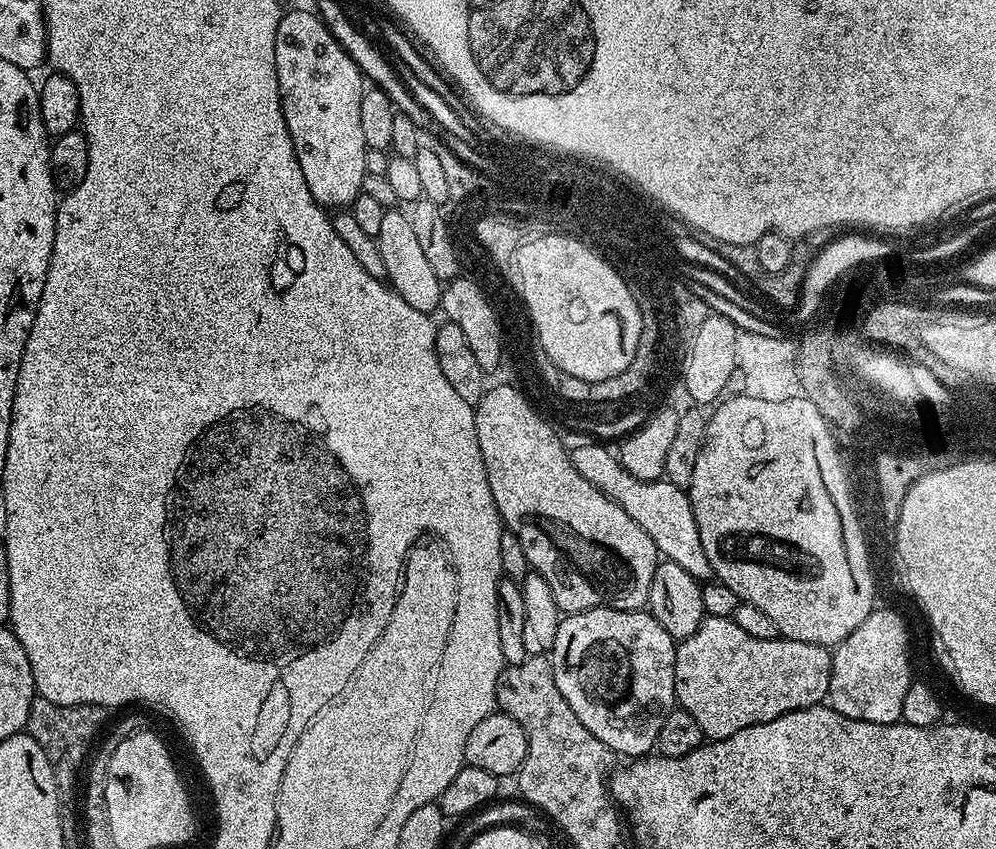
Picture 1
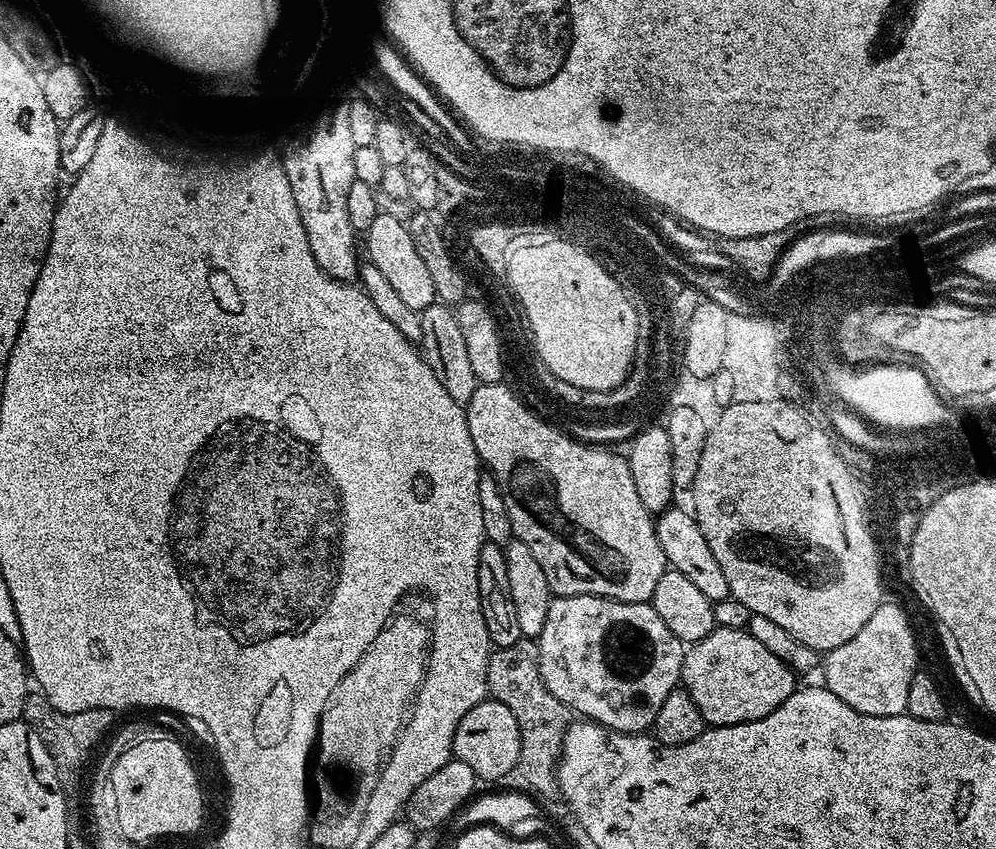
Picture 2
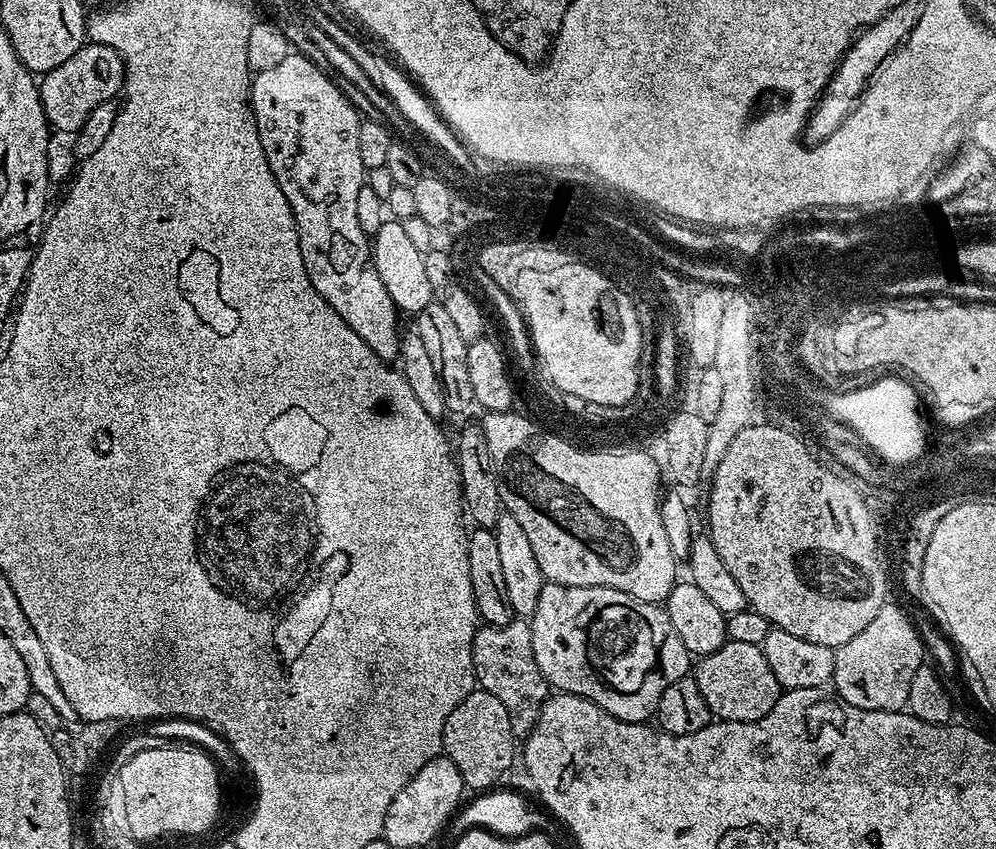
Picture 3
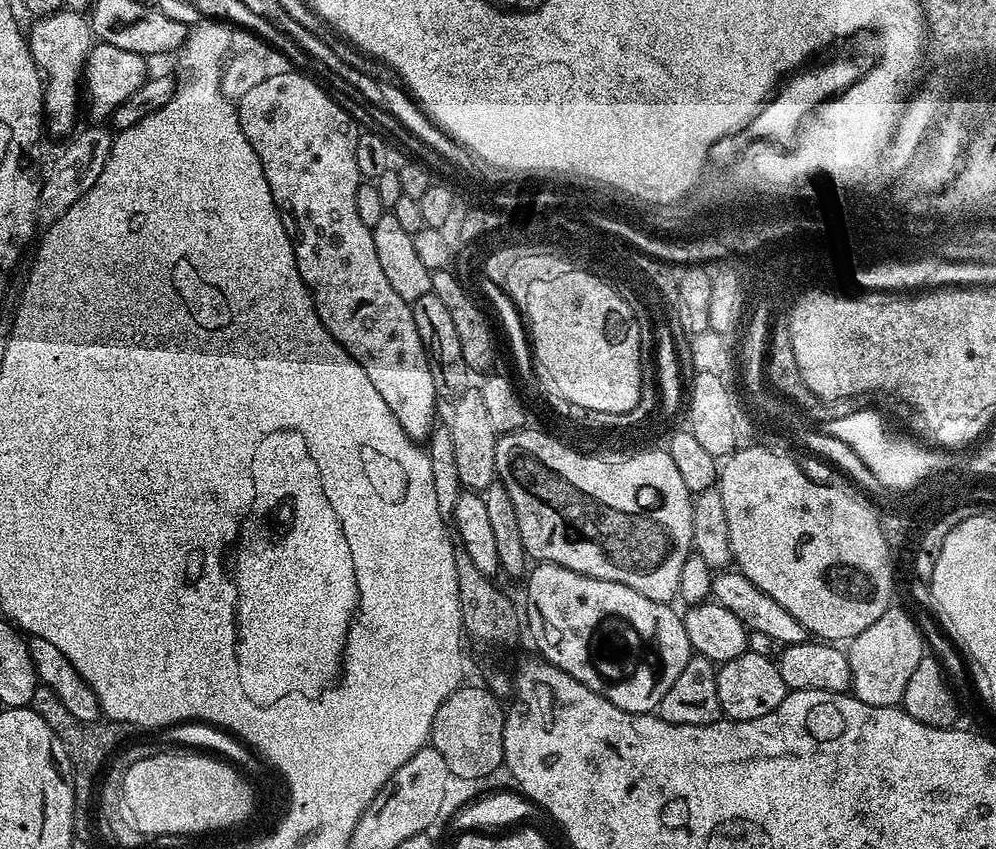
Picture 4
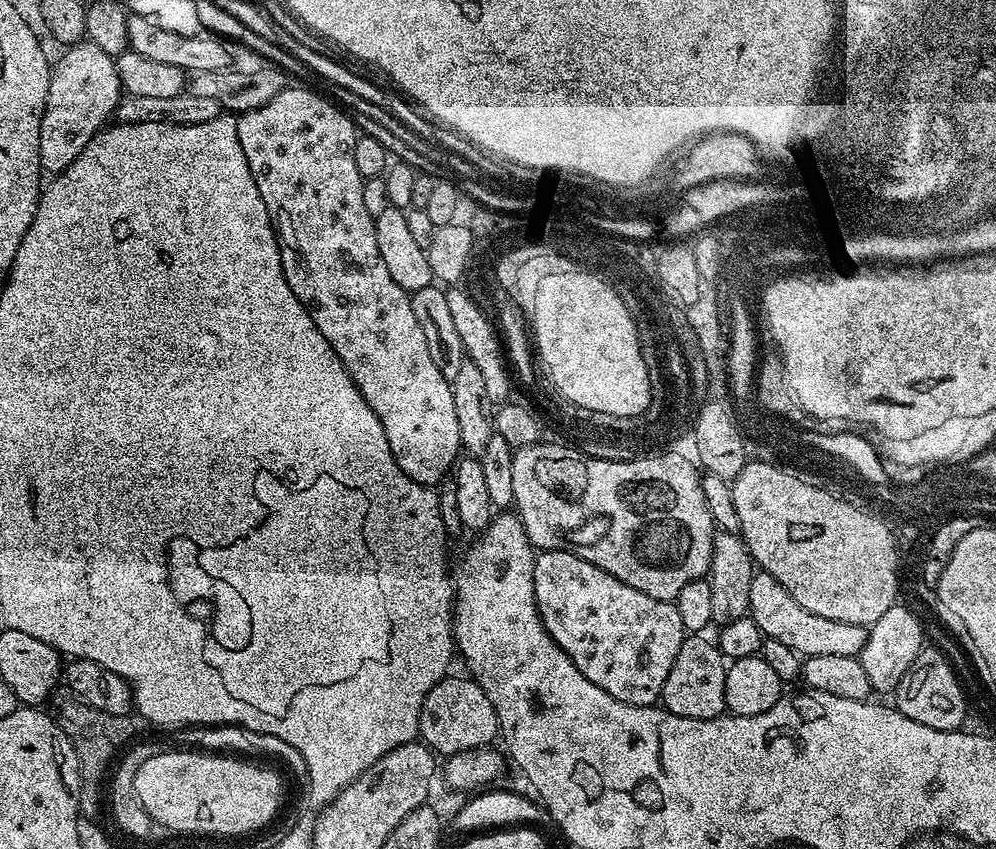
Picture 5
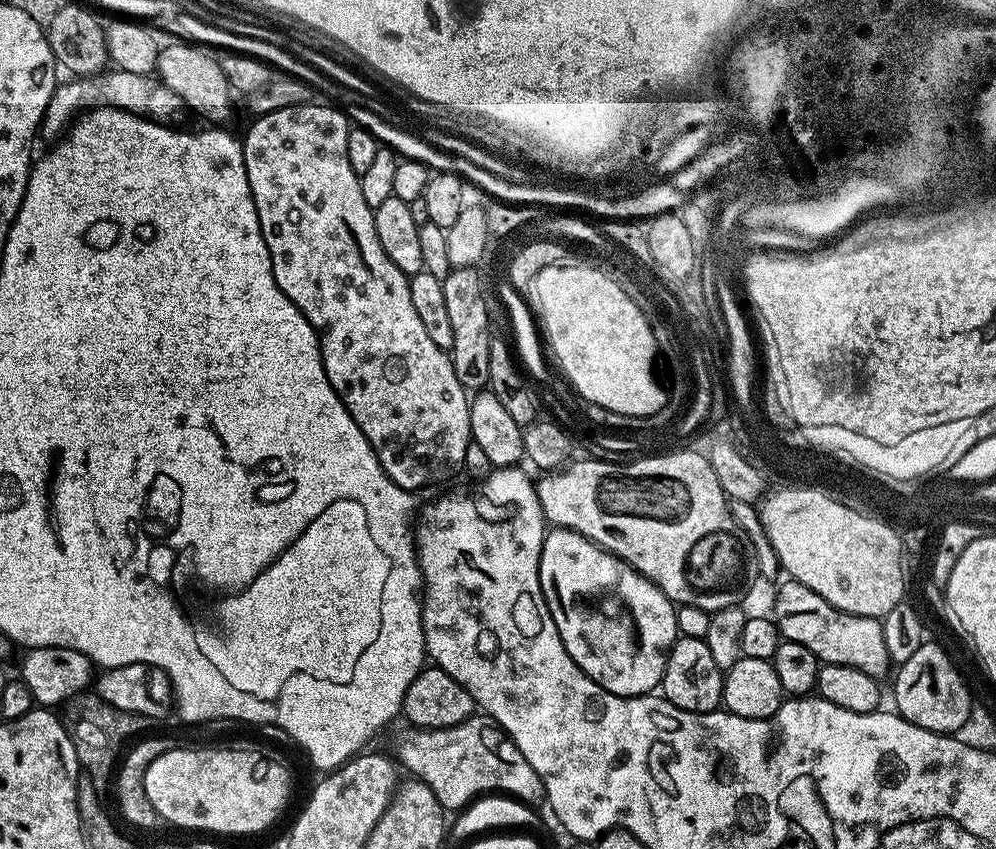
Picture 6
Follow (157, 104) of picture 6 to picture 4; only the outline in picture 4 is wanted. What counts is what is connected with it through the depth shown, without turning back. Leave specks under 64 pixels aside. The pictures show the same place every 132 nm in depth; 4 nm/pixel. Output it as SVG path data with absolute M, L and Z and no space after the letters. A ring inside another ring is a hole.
M67 10L52 12L39 17L32 24L26 32L26 39L34 62L46 77L44 118L47 131L52 131L56 136L67 137L77 127L76 95L81 95L84 63L94 43L89 17Z

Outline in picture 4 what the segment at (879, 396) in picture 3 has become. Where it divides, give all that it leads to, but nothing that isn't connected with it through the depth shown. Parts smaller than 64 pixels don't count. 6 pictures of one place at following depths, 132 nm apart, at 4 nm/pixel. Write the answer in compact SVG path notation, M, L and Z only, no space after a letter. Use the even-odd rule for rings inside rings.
M869 408L865 413L842 415L826 421L827 431L851 440L852 446L861 454L867 468L872 471L875 481L882 481L894 488L910 488L924 476L932 474L934 478L944 478L944 488L948 478L952 478L964 466L964 458L960 458L960 450L948 449L948 456L944 456L944 449L936 449L933 453L920 450L908 440L896 440L888 431L888 424L876 409Z

